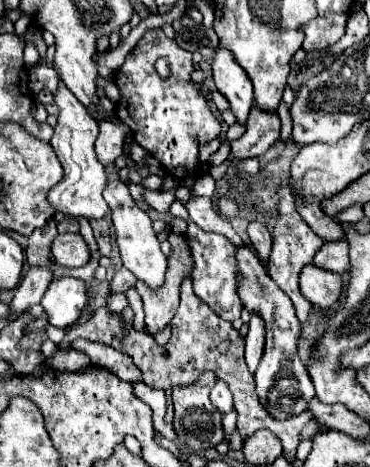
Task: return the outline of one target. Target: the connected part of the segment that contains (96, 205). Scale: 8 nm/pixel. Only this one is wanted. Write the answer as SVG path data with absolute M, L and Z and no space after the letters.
M60 79L58 89L54 91L54 103L58 105L58 125L54 127L54 137L50 145L54 147L62 167L64 167L64 179L48 193L48 201L56 211L68 213L72 217L82 215L82 217L104 217L108 213L108 203L102 197L102 191L106 187L106 177L104 177L104 167L100 165L96 151L94 151L94 141L99 134L99 125L86 109L76 101L72 91L64 85Z

